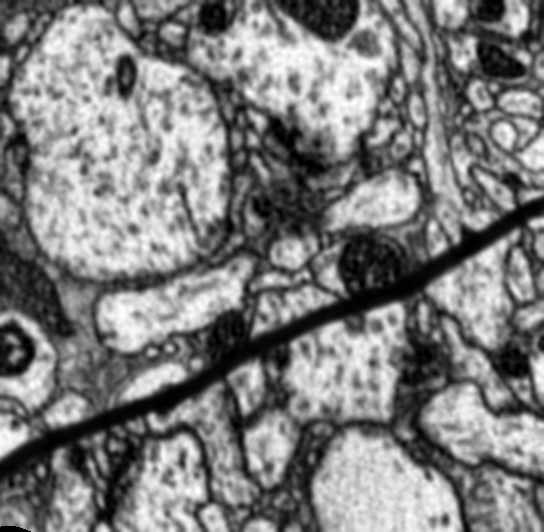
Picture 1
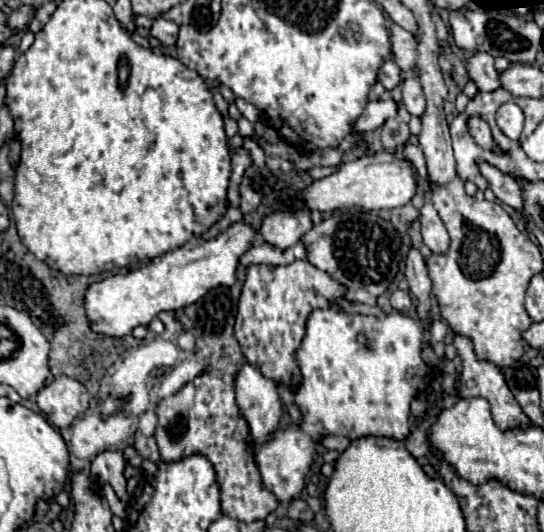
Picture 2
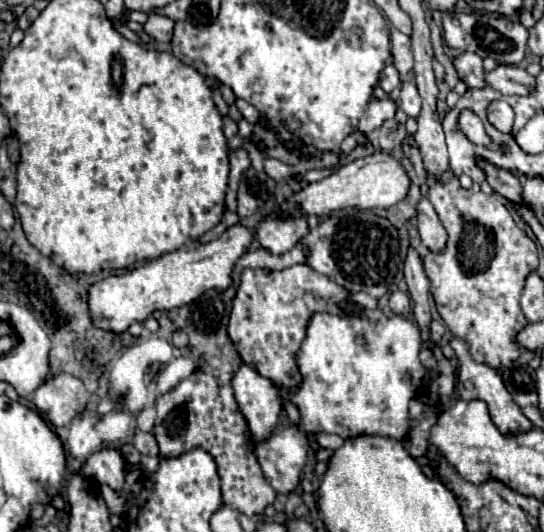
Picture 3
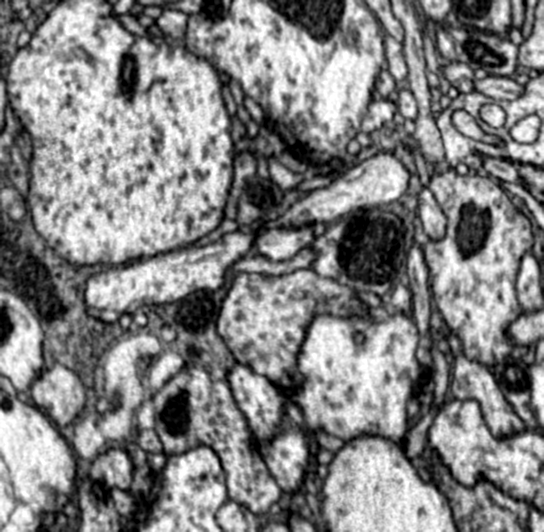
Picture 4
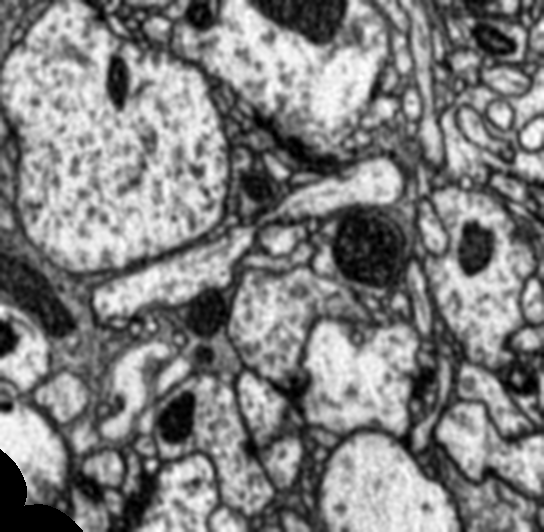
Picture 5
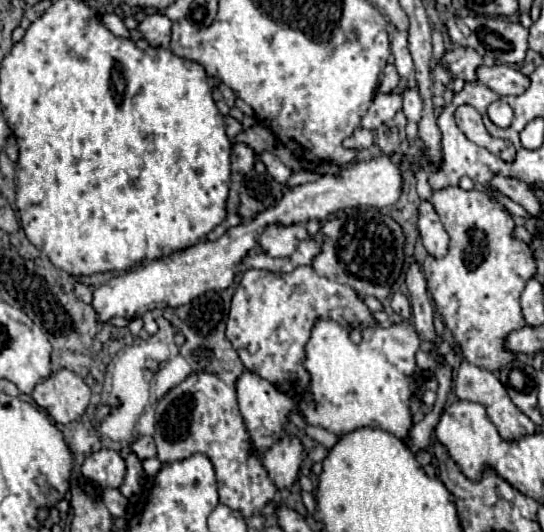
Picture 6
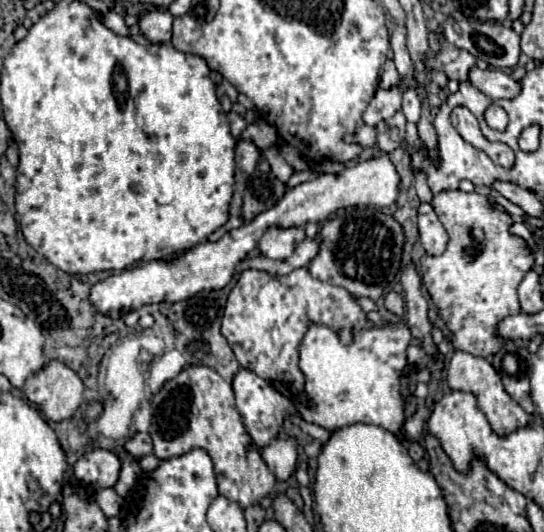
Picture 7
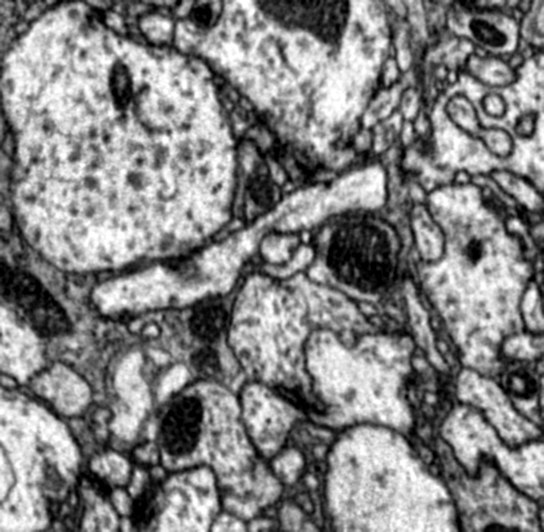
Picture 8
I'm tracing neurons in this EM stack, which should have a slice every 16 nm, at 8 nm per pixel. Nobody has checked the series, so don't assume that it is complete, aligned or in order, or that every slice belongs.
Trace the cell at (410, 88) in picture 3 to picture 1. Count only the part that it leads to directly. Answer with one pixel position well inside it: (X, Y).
(417, 108)

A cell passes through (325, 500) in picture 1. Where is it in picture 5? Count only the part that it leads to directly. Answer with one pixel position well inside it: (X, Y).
(395, 527)

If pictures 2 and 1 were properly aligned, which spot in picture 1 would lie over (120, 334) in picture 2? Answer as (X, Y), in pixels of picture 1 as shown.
(131, 350)

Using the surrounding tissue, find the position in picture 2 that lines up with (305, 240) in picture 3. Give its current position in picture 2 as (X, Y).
(308, 237)

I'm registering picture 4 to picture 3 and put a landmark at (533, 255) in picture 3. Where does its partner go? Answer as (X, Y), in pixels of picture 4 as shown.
(528, 232)

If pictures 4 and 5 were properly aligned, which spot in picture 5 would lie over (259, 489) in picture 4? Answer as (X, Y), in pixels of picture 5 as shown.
(253, 492)

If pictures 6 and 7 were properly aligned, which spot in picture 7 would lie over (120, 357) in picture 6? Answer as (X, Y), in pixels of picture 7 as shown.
(114, 350)

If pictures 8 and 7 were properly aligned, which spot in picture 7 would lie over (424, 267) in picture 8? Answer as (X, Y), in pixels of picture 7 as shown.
(427, 261)

